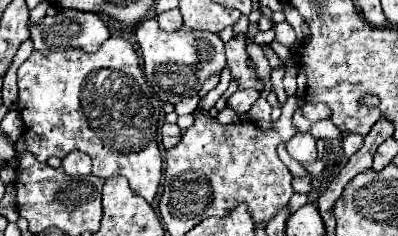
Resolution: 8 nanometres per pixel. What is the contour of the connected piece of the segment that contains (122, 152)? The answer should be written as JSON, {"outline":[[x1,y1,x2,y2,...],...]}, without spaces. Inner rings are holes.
{"outline":[[110,37,96,53,84,53,82,49,58,49,56,53,42,55,40,51,32,51,32,55,18,67,18,89,18,111,26,125,26,143,16,143,18,153,30,151,38,161,46,161,48,157,62,159,74,149,84,151,92,157,92,173,96,177,110,179,114,175,124,175,136,195,144,197,148,203,154,201,162,179,162,157,156,141,162,101,144,81,140,59,130,41]]}

